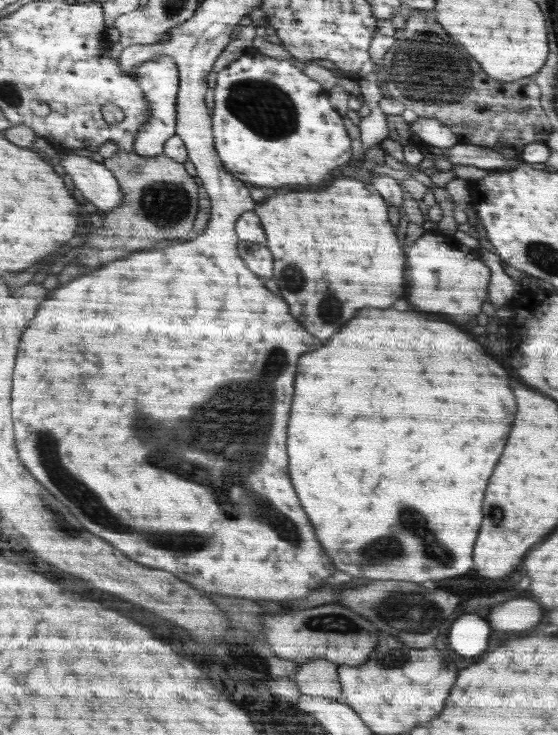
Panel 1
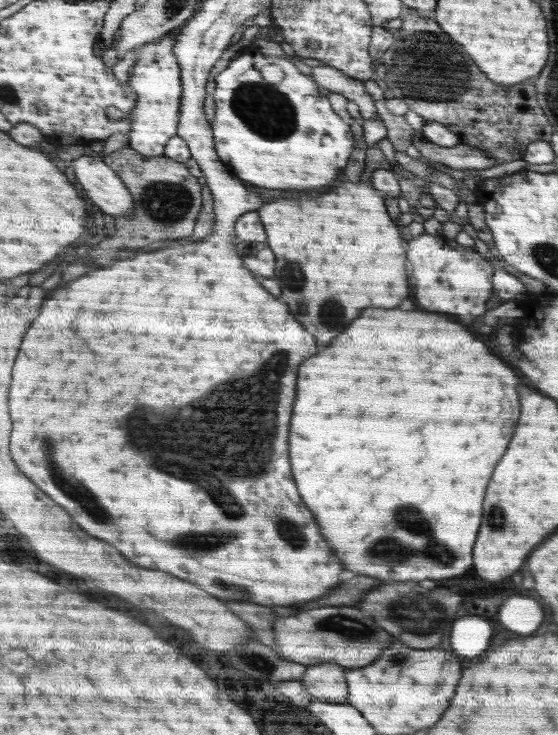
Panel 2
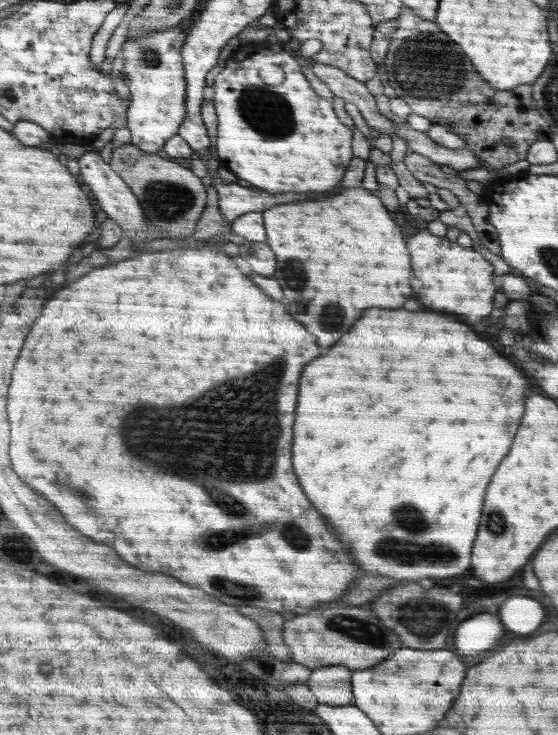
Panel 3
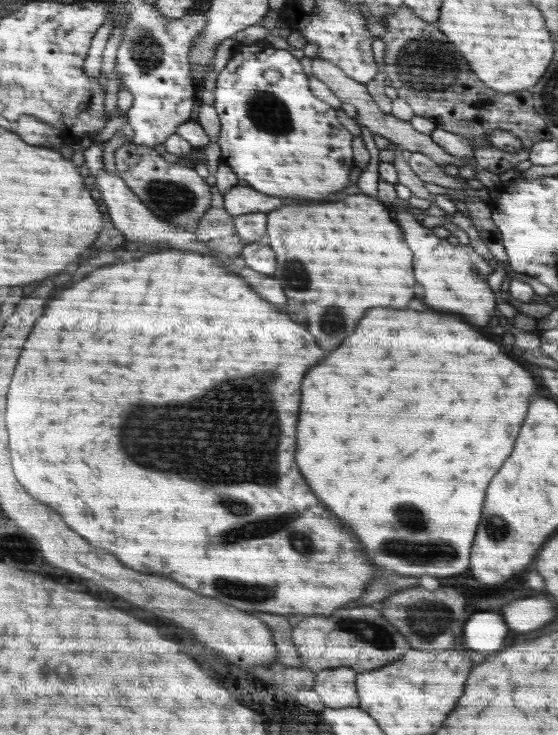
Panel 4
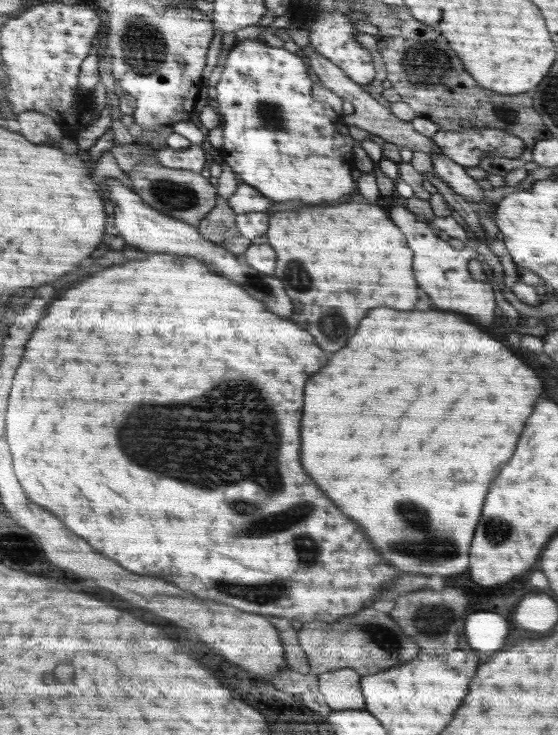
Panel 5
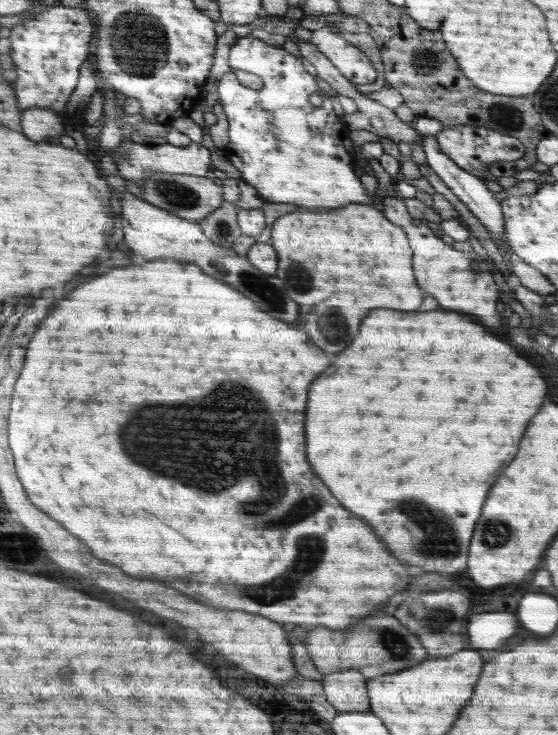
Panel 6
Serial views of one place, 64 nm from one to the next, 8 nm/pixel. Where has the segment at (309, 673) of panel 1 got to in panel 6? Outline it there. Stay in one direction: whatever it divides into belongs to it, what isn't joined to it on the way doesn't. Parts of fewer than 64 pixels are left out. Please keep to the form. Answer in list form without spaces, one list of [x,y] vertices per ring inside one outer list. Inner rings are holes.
[[[346,669],[323,676],[323,695],[339,712],[371,710],[367,693],[367,677],[354,669]]]

